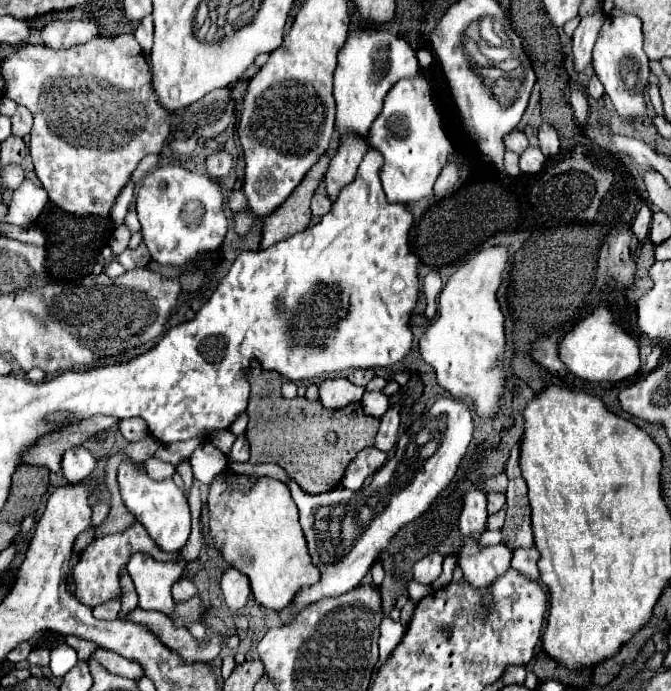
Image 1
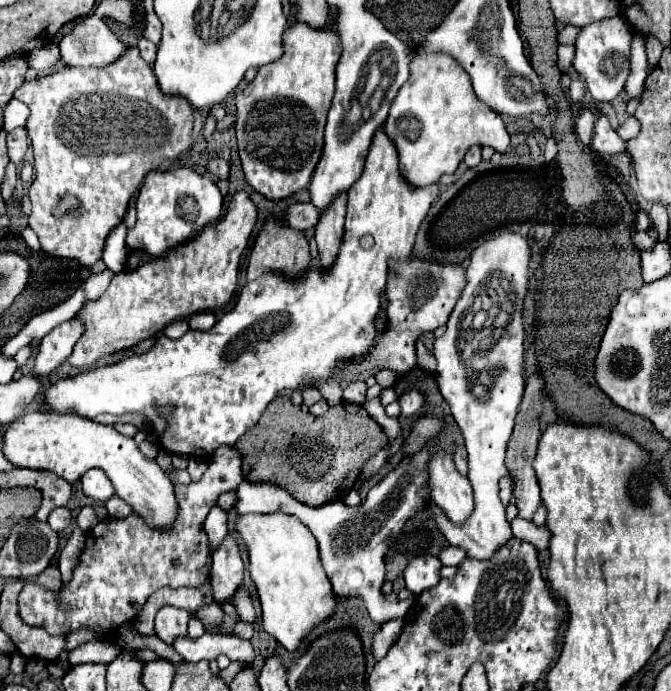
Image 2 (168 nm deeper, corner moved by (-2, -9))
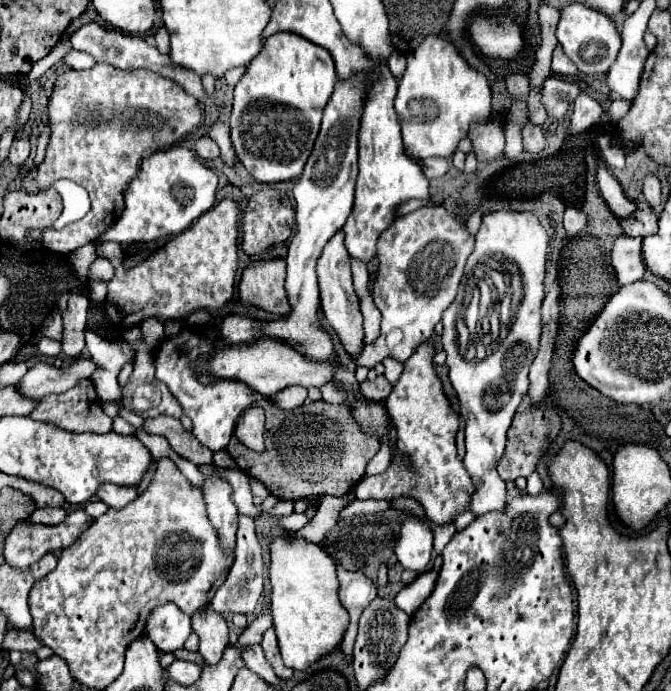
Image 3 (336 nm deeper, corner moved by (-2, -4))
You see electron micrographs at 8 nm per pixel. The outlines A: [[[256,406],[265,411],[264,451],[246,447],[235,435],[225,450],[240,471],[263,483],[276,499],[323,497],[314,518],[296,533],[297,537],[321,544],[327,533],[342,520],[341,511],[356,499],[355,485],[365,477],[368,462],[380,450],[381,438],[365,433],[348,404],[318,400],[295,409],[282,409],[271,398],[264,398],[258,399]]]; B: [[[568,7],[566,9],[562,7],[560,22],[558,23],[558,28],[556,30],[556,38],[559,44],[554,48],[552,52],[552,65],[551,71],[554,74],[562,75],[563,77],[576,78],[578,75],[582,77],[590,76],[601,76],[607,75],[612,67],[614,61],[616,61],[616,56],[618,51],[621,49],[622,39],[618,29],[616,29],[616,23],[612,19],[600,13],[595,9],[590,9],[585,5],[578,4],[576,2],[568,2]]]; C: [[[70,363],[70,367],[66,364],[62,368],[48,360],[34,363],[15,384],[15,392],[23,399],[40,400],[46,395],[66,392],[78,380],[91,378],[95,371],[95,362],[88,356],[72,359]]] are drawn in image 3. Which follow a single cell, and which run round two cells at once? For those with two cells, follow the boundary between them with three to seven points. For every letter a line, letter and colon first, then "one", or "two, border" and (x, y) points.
A: two, border (353, 488), (340, 495), (330, 494), (322, 496)
B: two, border (559, 44), (569, 59), (579, 74)
C: one

